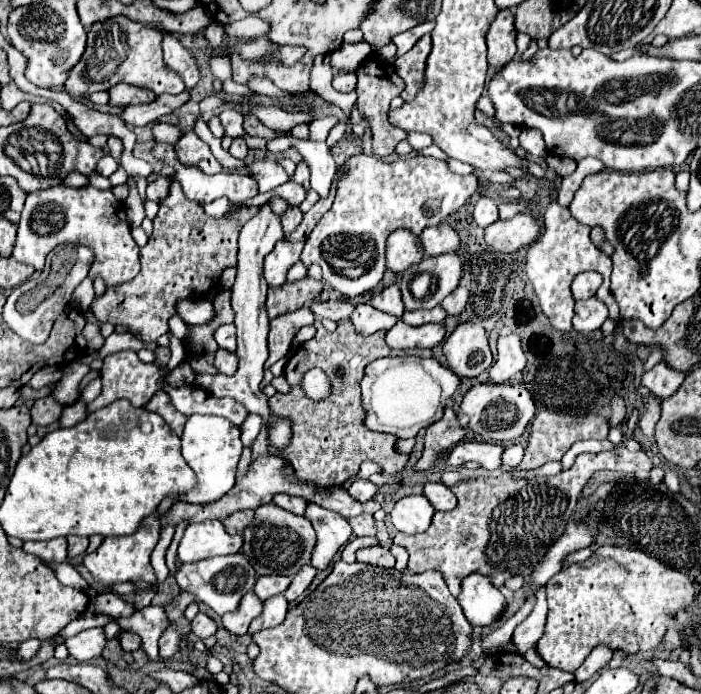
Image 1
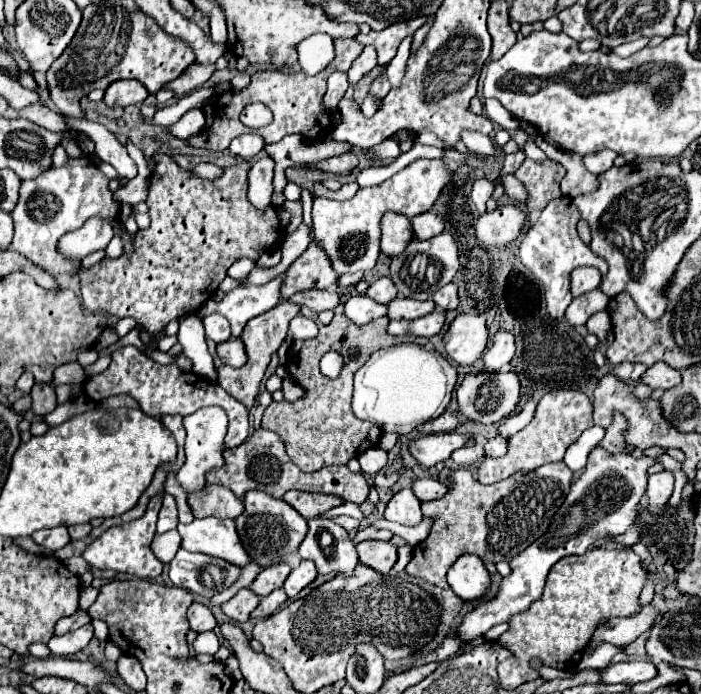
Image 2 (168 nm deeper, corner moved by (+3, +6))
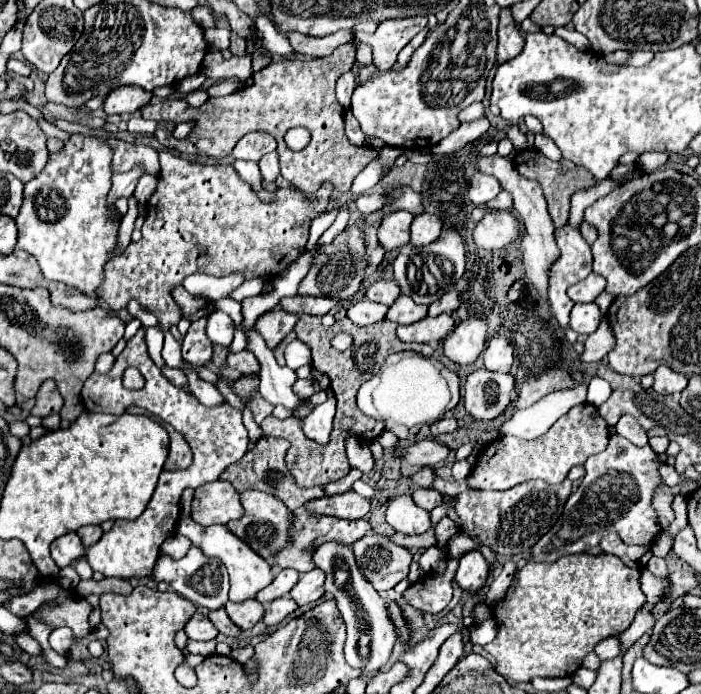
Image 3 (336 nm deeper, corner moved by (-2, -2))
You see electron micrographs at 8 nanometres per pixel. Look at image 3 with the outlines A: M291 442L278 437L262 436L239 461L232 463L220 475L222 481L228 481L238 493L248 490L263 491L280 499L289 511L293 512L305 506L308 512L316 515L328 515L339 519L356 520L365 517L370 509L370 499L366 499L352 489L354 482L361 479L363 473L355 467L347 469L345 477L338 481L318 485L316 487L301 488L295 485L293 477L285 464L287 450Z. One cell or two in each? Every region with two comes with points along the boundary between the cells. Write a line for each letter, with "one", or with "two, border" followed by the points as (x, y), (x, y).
A: two, border (351, 489), (309, 500), (304, 505)

